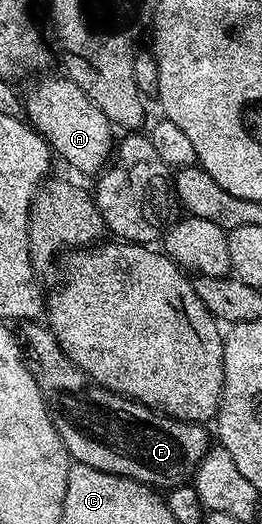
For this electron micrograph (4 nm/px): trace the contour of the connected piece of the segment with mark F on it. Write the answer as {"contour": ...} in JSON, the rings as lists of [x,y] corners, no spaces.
{"contour":[[[30,322],[23,328],[26,329],[20,332],[20,340],[24,345],[24,359],[30,365],[30,373],[36,378],[36,386],[44,398],[46,408],[71,461],[92,466],[101,472],[111,472],[117,476],[126,476],[130,480],[139,480],[141,484],[148,484],[154,490],[178,488],[193,477],[198,463],[212,447],[211,433],[209,436],[203,425],[192,424],[188,420],[173,420],[171,416],[163,416],[162,413],[136,400],[130,400],[127,396],[109,392],[101,384],[95,384],[66,357],[45,323]]]}

